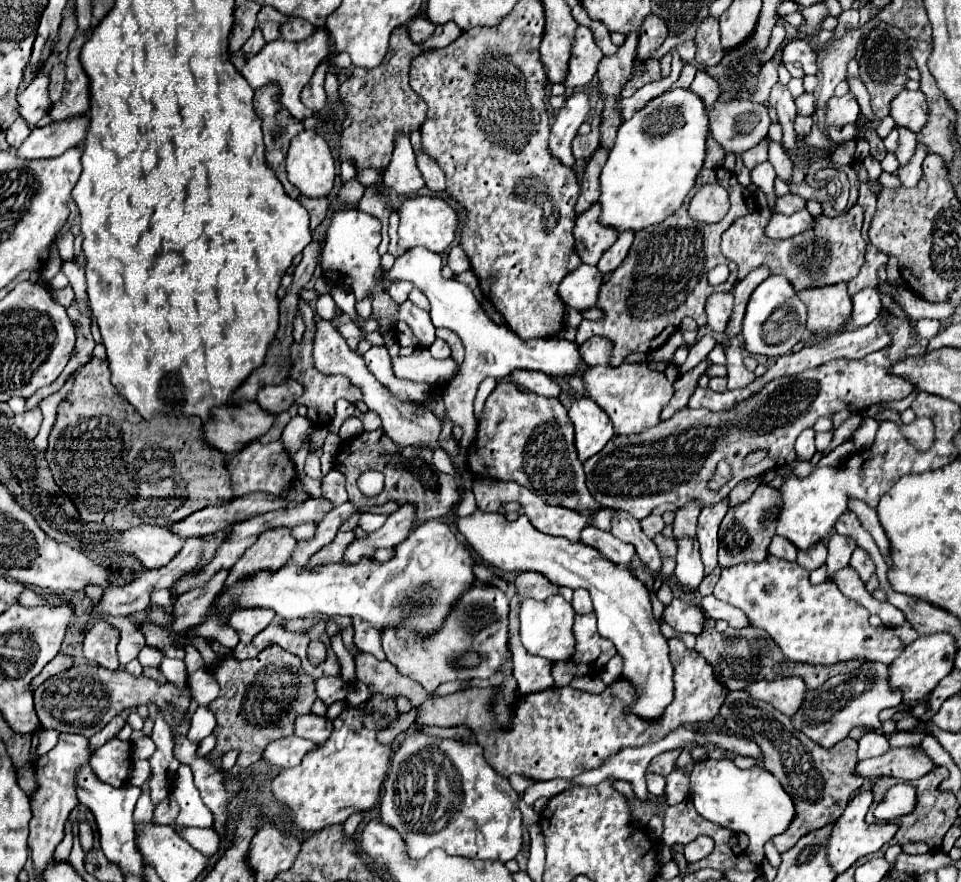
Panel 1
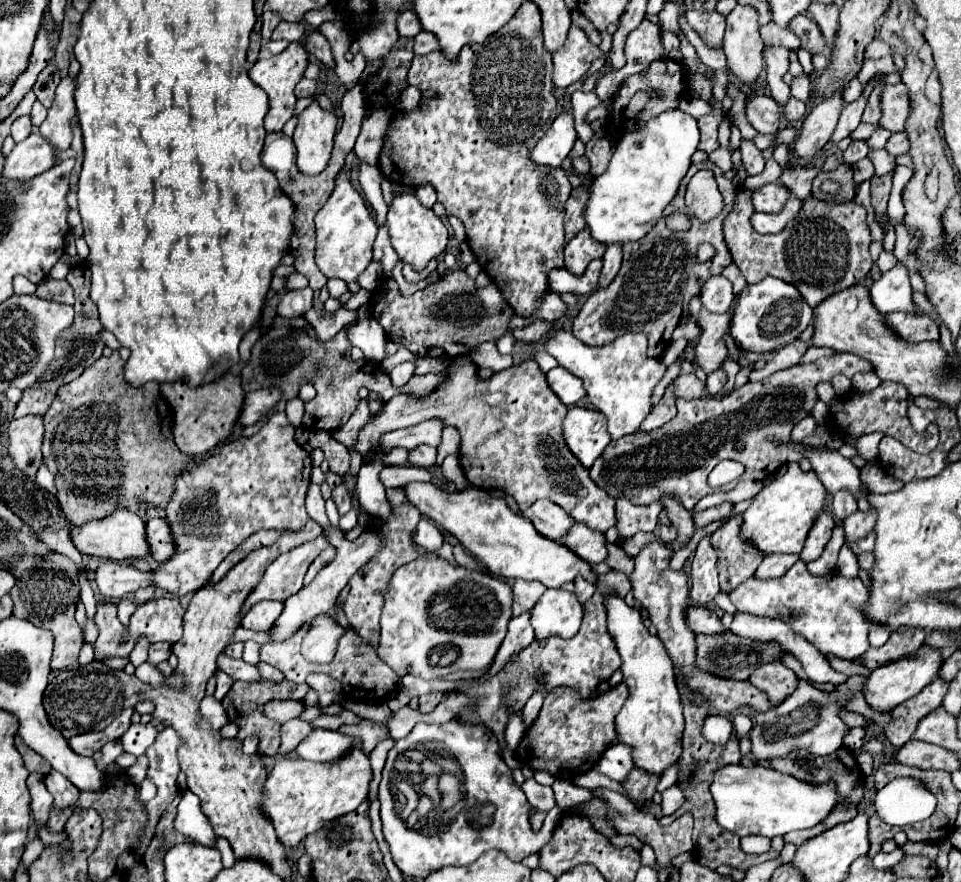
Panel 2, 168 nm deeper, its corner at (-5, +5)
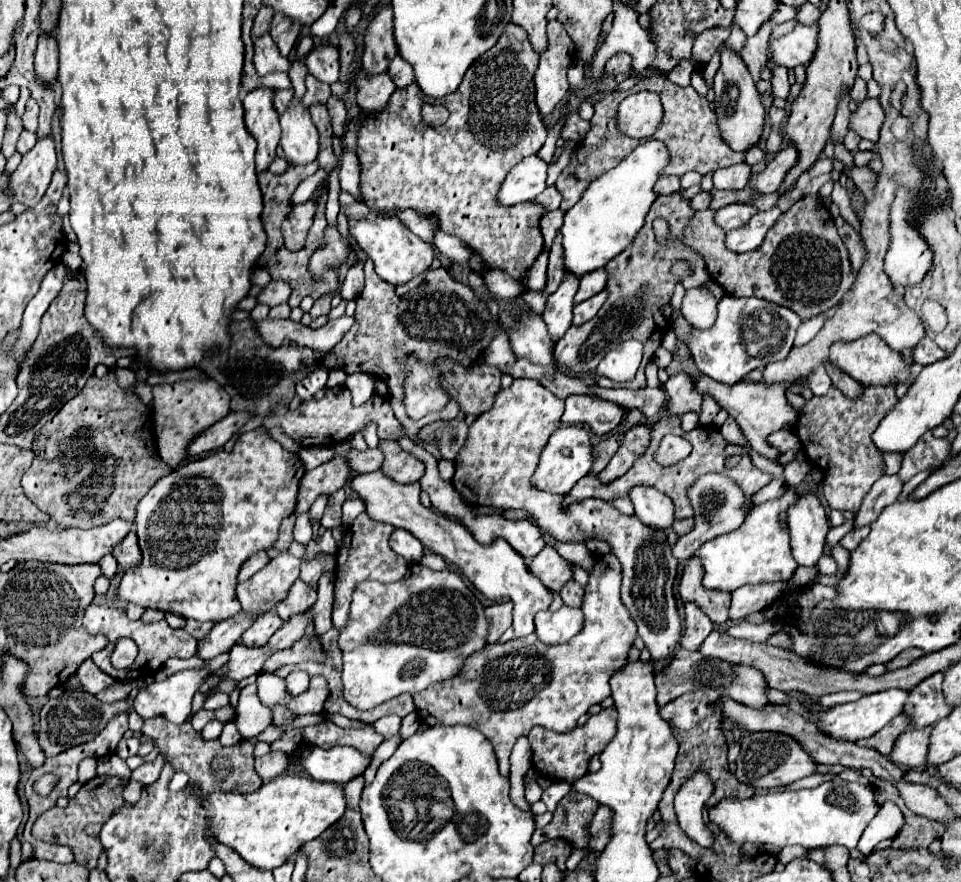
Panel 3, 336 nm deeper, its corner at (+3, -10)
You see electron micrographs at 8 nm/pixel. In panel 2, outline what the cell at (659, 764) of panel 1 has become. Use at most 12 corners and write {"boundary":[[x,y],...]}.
{"boundary":[[635,767],[627,779],[633,801],[651,799],[661,777]]}

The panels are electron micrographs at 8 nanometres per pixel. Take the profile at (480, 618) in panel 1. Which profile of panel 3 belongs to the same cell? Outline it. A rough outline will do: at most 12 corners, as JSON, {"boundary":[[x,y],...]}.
{"boundary":[[451,570],[355,586],[345,700],[457,676],[483,606]]}

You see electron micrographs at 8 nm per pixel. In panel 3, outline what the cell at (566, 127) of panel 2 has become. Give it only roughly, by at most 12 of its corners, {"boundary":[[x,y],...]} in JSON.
{"boundary":[[537,156],[507,174],[497,202],[513,206],[545,190],[547,166]]}

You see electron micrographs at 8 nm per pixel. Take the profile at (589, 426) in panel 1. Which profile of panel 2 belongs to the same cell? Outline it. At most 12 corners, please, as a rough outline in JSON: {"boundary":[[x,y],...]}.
{"boundary":[[569,409],[567,447],[591,467],[611,441],[605,415]]}

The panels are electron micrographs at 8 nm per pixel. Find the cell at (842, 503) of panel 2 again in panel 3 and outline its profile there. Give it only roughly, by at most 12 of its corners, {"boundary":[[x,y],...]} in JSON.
{"boundary":[[893,384],[849,398],[831,386],[793,432],[823,468],[829,508],[857,512],[885,474],[871,432]]}

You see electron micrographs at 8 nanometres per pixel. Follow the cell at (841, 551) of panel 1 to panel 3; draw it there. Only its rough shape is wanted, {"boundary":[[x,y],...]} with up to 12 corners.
{"boundary":[[881,476],[857,512],[855,526],[875,522],[897,502],[903,482]]}

